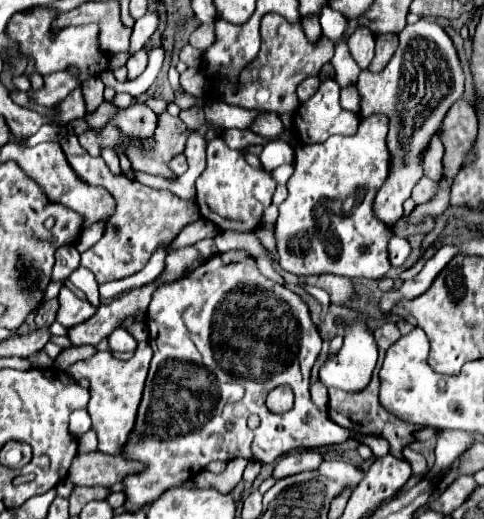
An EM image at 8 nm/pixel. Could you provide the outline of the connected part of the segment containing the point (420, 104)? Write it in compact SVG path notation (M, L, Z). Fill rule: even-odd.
M428 20L408 24L400 34L400 48L388 62L388 66L374 74L362 70L358 76L360 92L360 116L384 114L390 120L386 146L390 152L390 172L384 186L376 194L376 214L384 222L396 222L402 214L402 204L412 196L412 188L424 176L424 154L430 148L434 134L438 132L448 108L464 92L464 74L458 62L456 48L448 34Z

